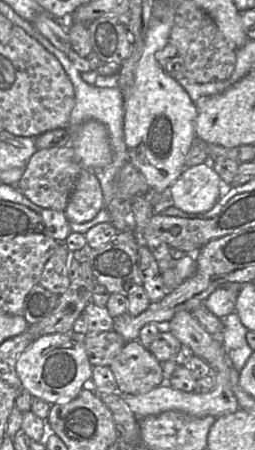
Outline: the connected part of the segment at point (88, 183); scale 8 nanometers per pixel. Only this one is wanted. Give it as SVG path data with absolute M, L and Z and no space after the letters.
M82 168L70 195L64 214L69 222L84 223L92 220L103 208L103 195L95 174Z

